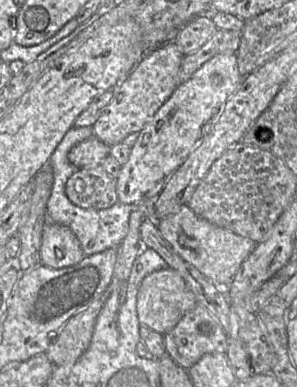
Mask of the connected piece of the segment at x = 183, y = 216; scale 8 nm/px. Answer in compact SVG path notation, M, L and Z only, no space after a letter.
M187 205L182 206L177 213L156 222L161 236L176 254L222 289L230 284L241 264L257 244L249 238L208 222Z

